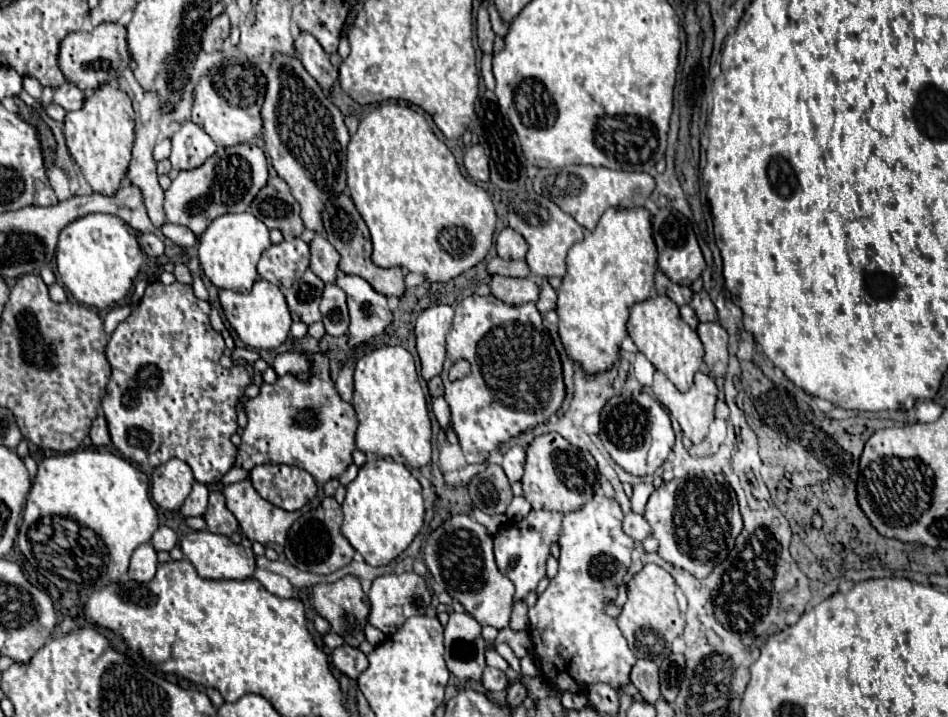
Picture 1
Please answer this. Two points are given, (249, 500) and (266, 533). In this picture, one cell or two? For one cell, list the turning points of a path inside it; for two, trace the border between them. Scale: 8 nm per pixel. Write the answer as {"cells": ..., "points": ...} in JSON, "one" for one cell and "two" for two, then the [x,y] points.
{"cells":"one","points":[[266,524]]}

